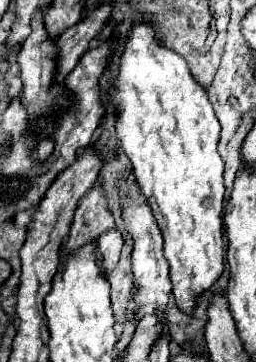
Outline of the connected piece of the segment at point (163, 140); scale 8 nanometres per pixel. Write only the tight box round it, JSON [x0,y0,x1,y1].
[113,23,225,315]

